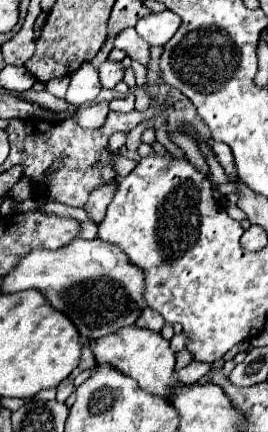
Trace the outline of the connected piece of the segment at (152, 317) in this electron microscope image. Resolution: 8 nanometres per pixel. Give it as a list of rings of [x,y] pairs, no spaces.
[[[144,309],[142,315],[138,317],[136,325],[138,325],[138,327],[146,327],[146,329],[150,329],[150,331],[160,331],[160,329],[164,327],[164,319],[162,319],[162,315],[160,315],[158,311]]]

